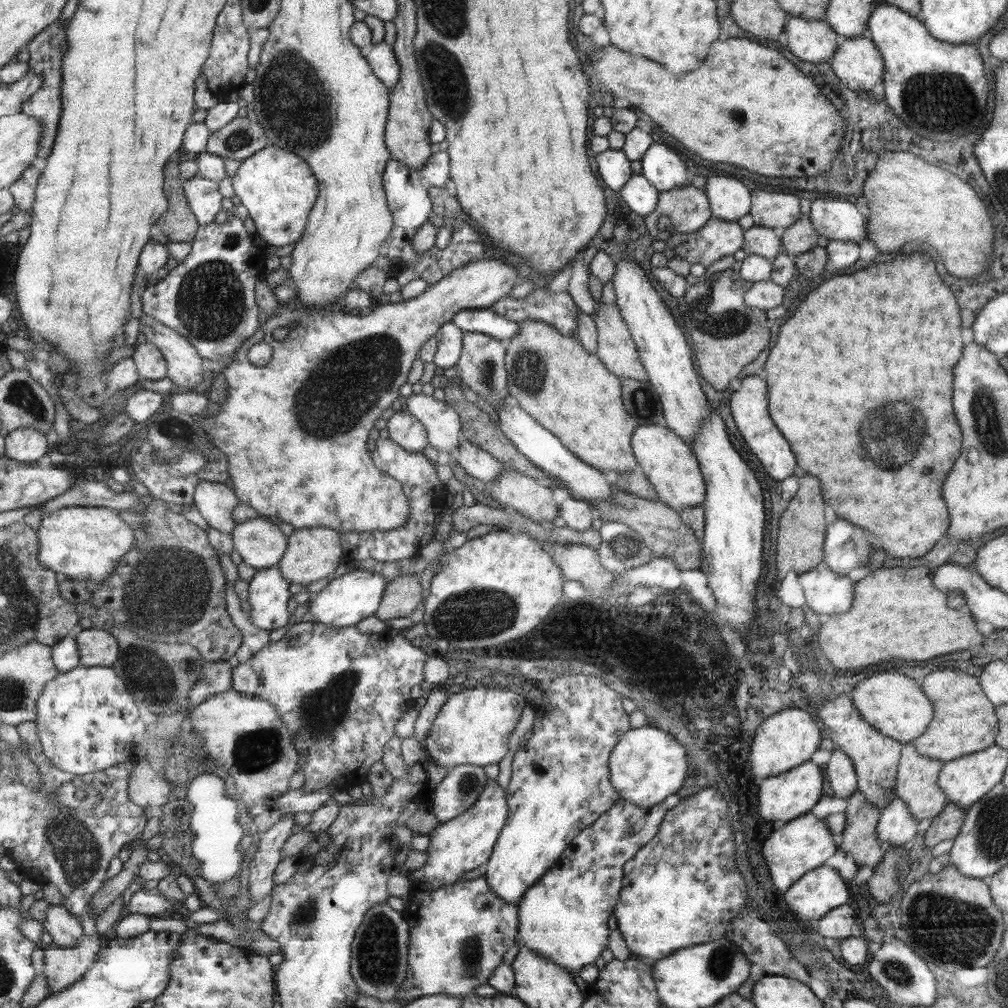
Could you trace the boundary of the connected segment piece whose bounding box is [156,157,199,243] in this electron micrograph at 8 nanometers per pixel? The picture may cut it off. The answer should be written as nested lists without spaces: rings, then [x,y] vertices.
[[[172,158],[165,164],[164,192],[169,200],[167,210],[158,218],[156,232],[167,236],[169,242],[188,242],[194,240],[198,221],[190,211],[180,176],[180,162]]]

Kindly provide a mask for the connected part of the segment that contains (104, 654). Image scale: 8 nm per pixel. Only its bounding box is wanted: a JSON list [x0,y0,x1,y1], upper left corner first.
[74,628,119,667]

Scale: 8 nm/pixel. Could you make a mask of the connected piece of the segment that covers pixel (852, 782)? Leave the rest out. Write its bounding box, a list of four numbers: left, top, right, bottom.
[823,748,856,799]

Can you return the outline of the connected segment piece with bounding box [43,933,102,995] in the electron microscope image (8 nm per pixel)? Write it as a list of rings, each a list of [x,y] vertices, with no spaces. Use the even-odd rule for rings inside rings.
[[[99,934],[85,935],[75,948],[51,947],[43,971],[50,995],[77,984],[91,970],[101,952]]]

